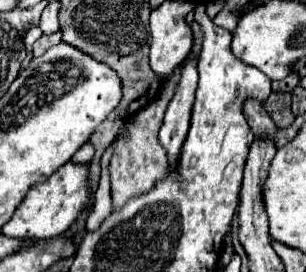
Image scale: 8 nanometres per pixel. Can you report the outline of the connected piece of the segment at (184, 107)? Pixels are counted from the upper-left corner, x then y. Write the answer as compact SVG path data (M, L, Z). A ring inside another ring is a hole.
M193 54L181 68L181 78L175 88L175 96L167 106L165 120L159 132L159 140L167 150L169 164L177 160L181 144L185 142L189 130L189 120L191 120L191 110L193 110L193 100L197 90L197 60L199 54Z

